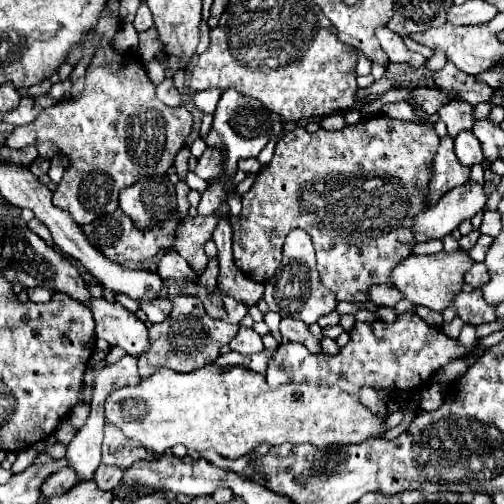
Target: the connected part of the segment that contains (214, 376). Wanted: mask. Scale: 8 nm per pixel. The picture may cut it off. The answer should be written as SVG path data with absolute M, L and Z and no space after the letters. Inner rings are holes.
M208 365L208 367L202 367L202 369L196 369L192 373L176 373L172 369L160 369L156 371L154 375L150 377L144 377L136 387L120 387L116 391L112 391L108 397L106 397L106 419L110 425L122 429L122 433L132 439L132 441L138 441L142 447L146 447L150 453L154 455L162 455L166 453L168 449L172 449L174 445L184 445L186 449L196 449L196 451L206 451L206 449L214 449L218 455L222 457L228 457L228 459L238 459L246 453L250 453L254 447L258 447L260 443L270 443L270 445L282 445L282 443L292 443L292 445L298 445L298 443L310 443L310 445L318 445L318 447L328 447L332 443L342 443L342 445L348 445L348 443L362 443L364 439L368 437L382 437L384 435L384 429L382 429L382 421L380 417L372 415L358 399L352 399L350 395L344 395L344 391L336 391L336 387L312 387L308 383L304 385L280 385L278 389L270 389L266 379L262 375L256 375L252 371L244 371L244 367L228 367L228 369L220 369L216 365Z

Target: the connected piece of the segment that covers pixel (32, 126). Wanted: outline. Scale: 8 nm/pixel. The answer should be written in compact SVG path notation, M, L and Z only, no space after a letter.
M104 7L98 17L98 23L86 35L100 37L100 43L94 49L94 57L86 67L86 85L82 95L44 109L32 123L16 127L6 143L10 149L22 149L32 145L38 149L38 157L42 159L52 159L54 155L68 157L70 167L64 171L64 177L54 191L54 205L68 211L78 225L92 223L98 215L116 211L118 193L126 187L132 187L138 179L150 175L166 175L168 169L174 165L176 153L188 143L192 131L190 111L166 107L160 99L156 99L156 85L148 79L142 63L132 53L122 55L110 45L118 29L118 17L108 7Z

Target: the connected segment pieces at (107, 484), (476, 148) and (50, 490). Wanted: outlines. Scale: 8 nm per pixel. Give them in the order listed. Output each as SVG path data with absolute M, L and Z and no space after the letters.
M100 465L94 473L94 481L98 485L98 489L102 491L112 491L118 483L120 483L120 467L110 467L110 465Z
M460 131L454 139L454 149L462 165L480 165L484 161L480 141L470 131Z
M64 467L56 473L52 473L50 477L46 477L42 481L42 495L62 495L64 491L68 491L68 487L72 487L72 483L76 483L78 477L70 467Z

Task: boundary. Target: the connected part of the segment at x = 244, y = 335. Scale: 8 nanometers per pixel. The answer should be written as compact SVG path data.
M240 327L238 335L230 341L230 349L238 353L260 353L264 351L264 345L262 345L262 337L254 329Z

